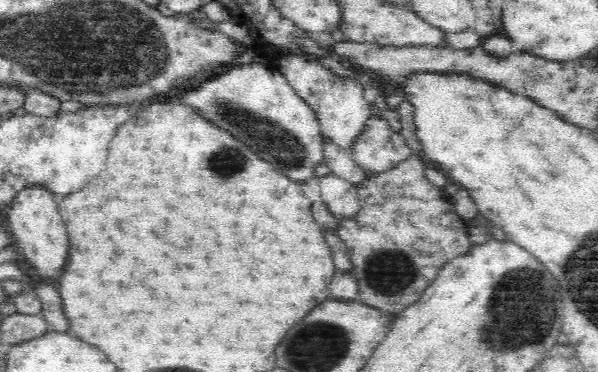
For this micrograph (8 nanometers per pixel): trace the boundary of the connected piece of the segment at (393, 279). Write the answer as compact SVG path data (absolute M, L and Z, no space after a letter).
M421 156L408 157L396 167L369 174L366 181L358 185L360 211L348 219L339 220L337 234L348 247L352 269L356 278L359 295L357 300L364 306L372 307L386 315L396 315L420 297L420 290L434 279L442 261L454 259L469 250L468 226L457 214L450 195L444 197L443 188L438 189L426 178L426 164Z

